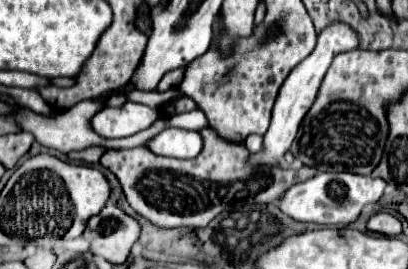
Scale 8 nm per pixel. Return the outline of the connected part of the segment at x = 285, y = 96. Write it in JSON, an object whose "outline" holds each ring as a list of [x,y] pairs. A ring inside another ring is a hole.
{"outline":[[[333,21],[331,25],[327,25],[319,35],[317,35],[317,45],[313,49],[313,53],[303,61],[299,63],[291,73],[289,77],[285,79],[285,83],[281,85],[279,89],[279,95],[277,95],[277,101],[275,101],[275,107],[273,107],[273,117],[271,117],[271,125],[267,129],[267,133],[263,135],[263,149],[259,153],[251,153],[249,155],[249,161],[251,165],[281,165],[283,163],[283,155],[289,151],[293,139],[295,139],[295,133],[299,129],[299,123],[301,119],[305,117],[305,113],[309,111],[311,103],[315,101],[315,95],[319,91],[319,85],[333,61],[335,55],[339,53],[345,53],[345,51],[353,51],[353,49],[359,49],[359,40],[357,31],[353,31],[351,25],[343,23],[343,21]]]}

